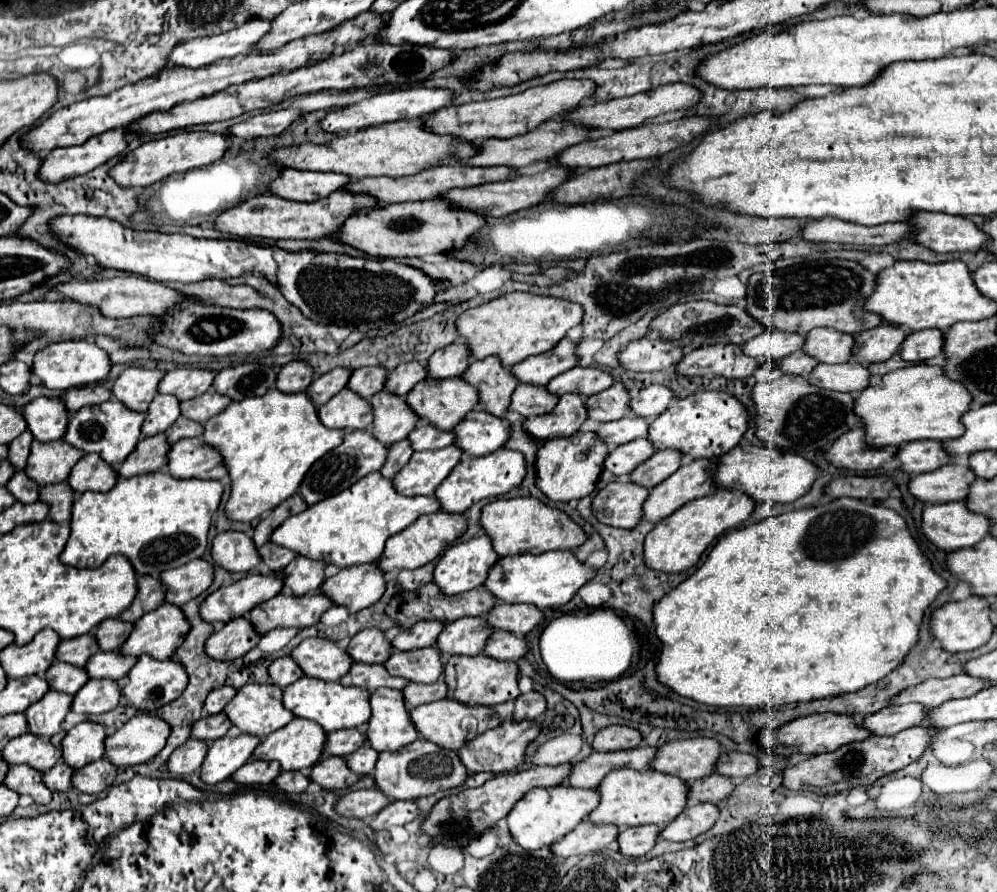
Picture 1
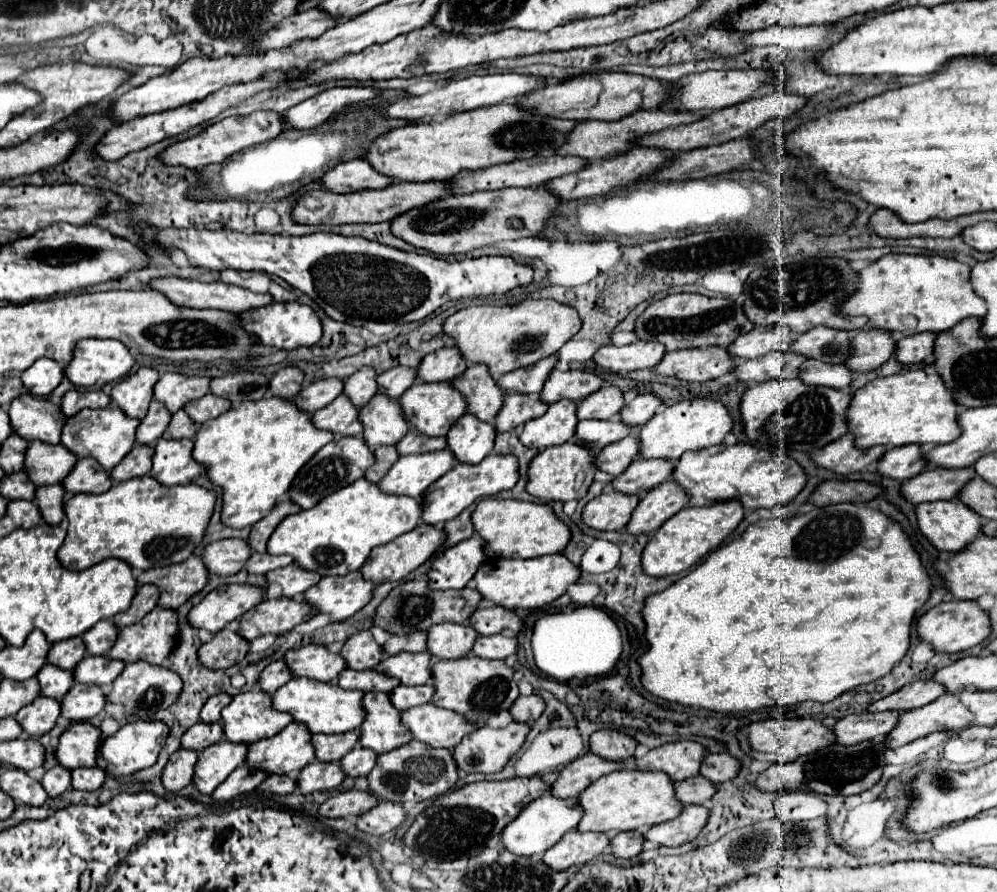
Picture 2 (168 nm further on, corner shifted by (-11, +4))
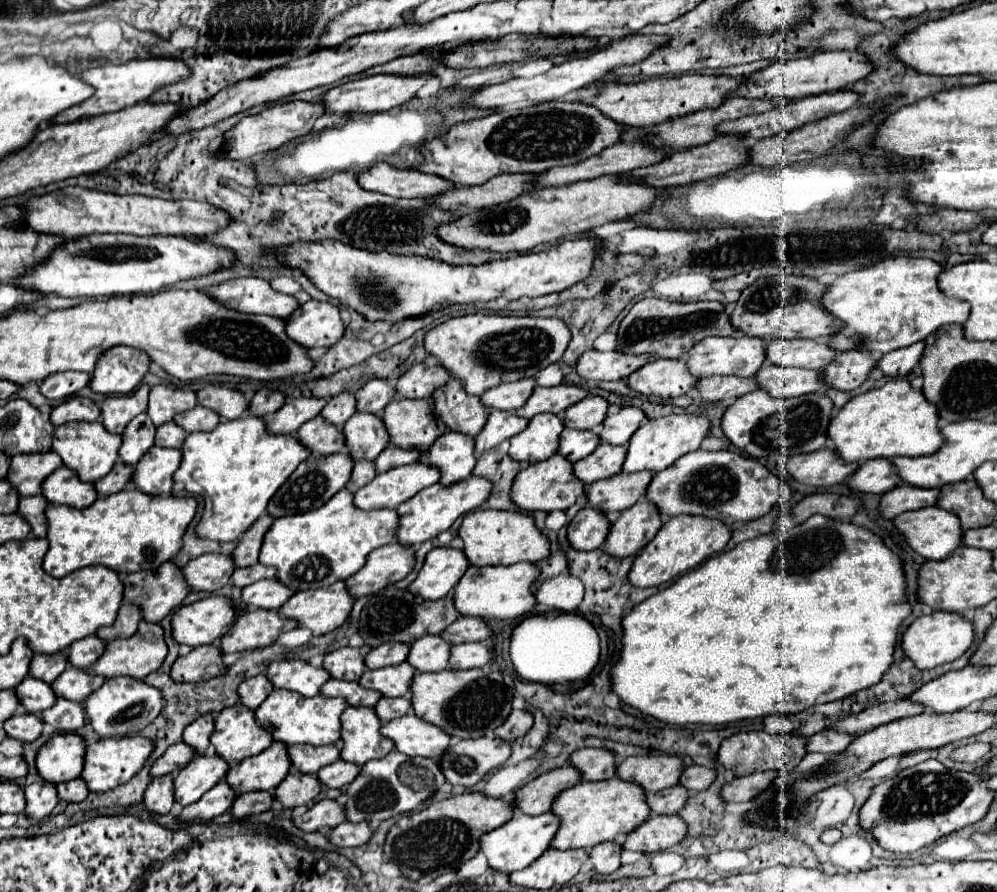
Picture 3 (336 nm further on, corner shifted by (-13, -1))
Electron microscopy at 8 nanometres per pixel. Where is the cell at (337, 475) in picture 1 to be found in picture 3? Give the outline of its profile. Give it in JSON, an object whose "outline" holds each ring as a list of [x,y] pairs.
{"outline":[[[333,453],[333,455],[325,455],[319,457],[311,455],[307,461],[303,461],[297,471],[293,471],[293,475],[281,485],[281,489],[277,491],[277,495],[271,499],[269,503],[269,513],[273,517],[285,517],[285,515],[297,515],[297,513],[305,513],[305,511],[313,511],[319,509],[321,505],[325,505],[335,493],[339,493],[341,489],[345,489],[347,481],[351,479],[353,473],[353,465],[355,461],[351,459],[349,453]]]}

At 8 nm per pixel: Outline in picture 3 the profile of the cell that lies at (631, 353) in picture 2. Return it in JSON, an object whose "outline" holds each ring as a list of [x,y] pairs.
{"outline":[[[587,351],[577,361],[577,373],[583,379],[597,379],[597,381],[615,381],[627,379],[631,373],[641,369],[649,361],[649,355],[629,355],[621,351],[601,353],[601,351]]]}

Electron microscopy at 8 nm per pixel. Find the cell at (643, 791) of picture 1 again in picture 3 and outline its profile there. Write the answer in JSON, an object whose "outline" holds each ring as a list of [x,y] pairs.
{"outline":[[[617,777],[607,781],[577,783],[577,787],[571,787],[569,791],[557,795],[551,811],[561,815],[561,831],[557,831],[551,845],[557,849],[593,849],[603,841],[613,841],[617,835],[627,835],[629,831],[635,831],[651,817],[645,789],[637,783],[629,783]]]}

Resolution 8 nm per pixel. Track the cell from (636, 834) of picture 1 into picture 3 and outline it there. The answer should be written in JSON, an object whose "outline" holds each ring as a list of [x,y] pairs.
{"outline":[[[617,841],[599,843],[597,847],[593,847],[589,855],[595,865],[595,871],[601,875],[617,871],[621,867],[621,851],[623,851],[623,845],[619,845]]]}

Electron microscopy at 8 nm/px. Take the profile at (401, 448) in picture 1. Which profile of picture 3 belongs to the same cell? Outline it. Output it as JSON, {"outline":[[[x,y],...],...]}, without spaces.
{"outline":[[[357,461],[355,463],[355,469],[353,469],[353,475],[351,475],[351,481],[347,483],[347,489],[349,491],[359,491],[361,487],[365,487],[367,483],[371,483],[375,479],[375,461]]]}

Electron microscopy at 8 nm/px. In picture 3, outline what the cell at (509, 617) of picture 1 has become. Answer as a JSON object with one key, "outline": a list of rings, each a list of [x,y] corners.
{"outline":[[[465,617],[457,619],[457,623],[451,623],[441,637],[449,643],[467,643],[467,641],[487,641],[493,637],[493,629],[485,619],[477,617]]]}

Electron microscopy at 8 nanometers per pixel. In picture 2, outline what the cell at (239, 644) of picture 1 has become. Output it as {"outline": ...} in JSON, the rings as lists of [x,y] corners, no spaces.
{"outline":[[[225,628],[217,632],[211,642],[199,648],[199,662],[205,668],[223,670],[223,668],[229,668],[241,662],[247,650],[249,650],[249,642],[243,640],[239,634]]]}

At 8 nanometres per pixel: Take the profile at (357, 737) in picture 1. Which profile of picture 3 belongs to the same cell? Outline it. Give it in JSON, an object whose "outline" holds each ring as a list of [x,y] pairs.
{"outline":[[[291,745],[289,757],[295,769],[315,775],[321,767],[335,763],[341,757],[337,745]]]}

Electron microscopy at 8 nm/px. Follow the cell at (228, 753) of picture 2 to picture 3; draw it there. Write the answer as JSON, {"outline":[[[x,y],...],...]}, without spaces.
{"outline":[[[205,753],[197,755],[175,777],[175,801],[183,807],[195,803],[209,791],[209,787],[225,779],[227,771],[229,763],[223,757],[219,755],[207,757]]]}

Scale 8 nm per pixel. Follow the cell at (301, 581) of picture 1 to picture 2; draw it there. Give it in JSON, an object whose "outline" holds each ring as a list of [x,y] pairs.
{"outline":[[[289,564],[285,568],[277,568],[265,574],[267,582],[277,582],[281,586],[281,594],[285,598],[297,598],[297,594],[303,594],[311,584],[319,582],[319,574],[307,572],[297,564]]]}

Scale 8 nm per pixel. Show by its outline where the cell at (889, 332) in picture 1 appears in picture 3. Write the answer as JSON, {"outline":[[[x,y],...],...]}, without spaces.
{"outline":[[[859,349],[841,351],[833,359],[833,363],[829,363],[829,367],[825,369],[823,381],[829,387],[851,391],[867,381],[869,373],[875,369],[875,365],[877,365],[877,361],[873,359],[873,355],[869,351],[859,351]]]}

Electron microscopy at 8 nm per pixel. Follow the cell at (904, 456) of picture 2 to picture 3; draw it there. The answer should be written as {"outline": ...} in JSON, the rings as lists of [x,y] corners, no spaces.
{"outline":[[[871,459],[865,461],[853,479],[849,481],[849,487],[859,493],[887,493],[895,489],[903,479],[897,475],[893,463],[889,459]]]}

